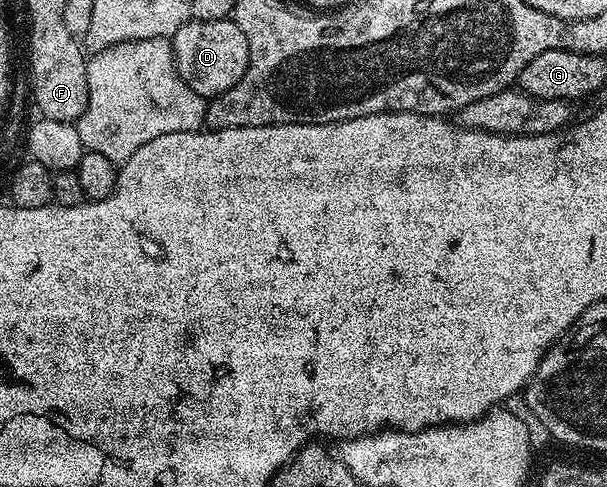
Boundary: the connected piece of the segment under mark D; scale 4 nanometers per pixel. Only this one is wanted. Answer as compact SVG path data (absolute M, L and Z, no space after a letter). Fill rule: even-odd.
M190 19L175 31L171 44L177 74L187 87L191 87L191 91L195 91L203 98L218 97L223 91L235 87L235 83L239 83L239 79L243 79L247 71L249 62L247 35L239 31L239 27L232 19L224 21Z

